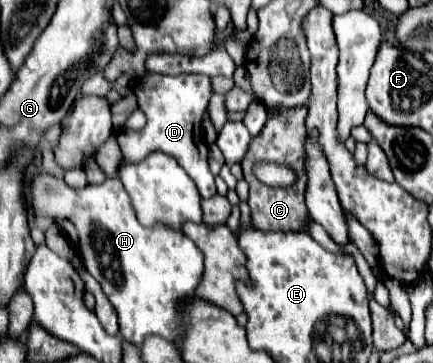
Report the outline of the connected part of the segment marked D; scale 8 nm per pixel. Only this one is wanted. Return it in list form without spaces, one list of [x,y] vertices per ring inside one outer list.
[[[183,73],[177,77],[171,75],[151,75],[145,79],[139,79],[135,83],[135,97],[139,103],[139,109],[147,117],[147,125],[141,131],[133,129],[123,129],[117,135],[121,153],[125,161],[137,163],[145,159],[151,151],[163,151],[171,157],[177,159],[177,163],[187,171],[187,175],[195,181],[201,197],[209,199],[213,197],[215,191],[215,177],[209,171],[207,165],[207,145],[203,141],[201,133],[201,121],[203,113],[207,111],[211,95],[211,81],[207,75],[193,75],[193,73]]]

